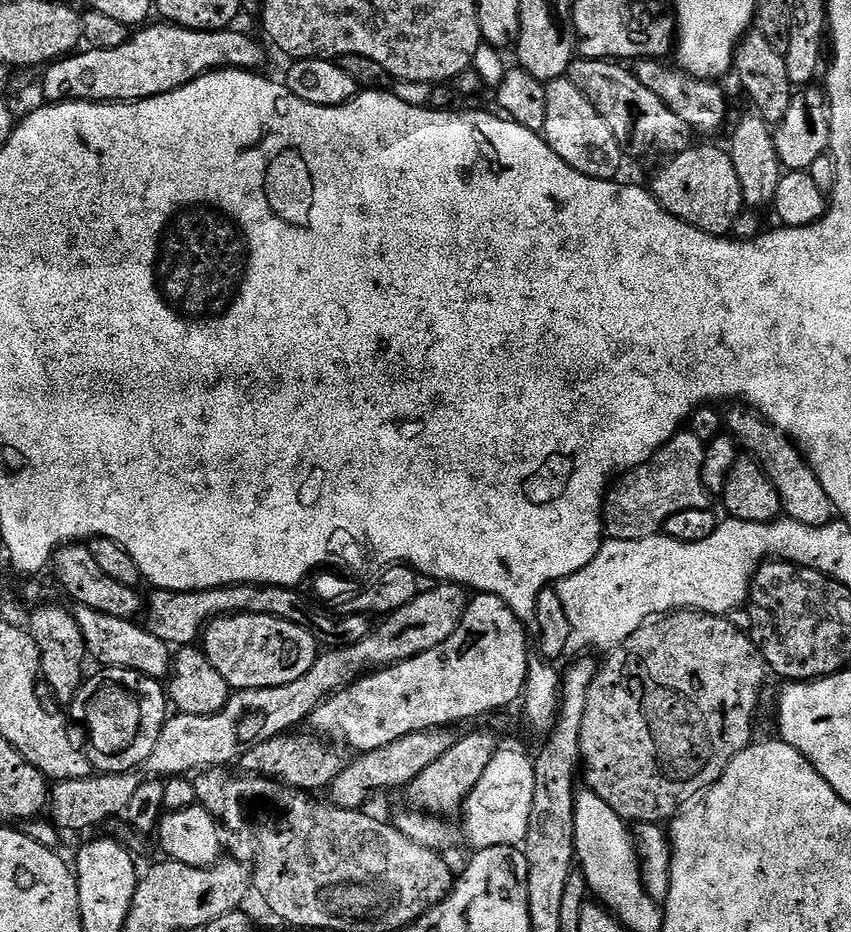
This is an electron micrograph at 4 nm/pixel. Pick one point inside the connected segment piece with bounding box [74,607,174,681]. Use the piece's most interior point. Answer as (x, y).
(115, 643)

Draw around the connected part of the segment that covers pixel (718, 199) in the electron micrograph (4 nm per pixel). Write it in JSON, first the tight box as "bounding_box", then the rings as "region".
{"bounding_box":[650,142,746,237],"region":[[[716,142],[700,143],[665,159],[668,161],[652,176],[650,191],[667,212],[682,222],[711,236],[727,237],[734,226],[734,218],[746,208],[742,185],[728,148],[712,144]]]}

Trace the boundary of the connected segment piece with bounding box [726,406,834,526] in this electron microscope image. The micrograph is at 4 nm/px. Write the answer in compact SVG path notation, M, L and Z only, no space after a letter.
M732 406L726 412L726 428L729 433L738 441L739 447L747 455L755 458L762 466L762 470L770 478L774 490L778 490L778 498L783 515L794 522L806 522L810 526L822 526L834 519L834 509L830 502L830 494L822 490L822 482L814 474L812 467L804 458L804 453L797 448L796 444L782 430L778 430L766 419L761 412L747 406Z

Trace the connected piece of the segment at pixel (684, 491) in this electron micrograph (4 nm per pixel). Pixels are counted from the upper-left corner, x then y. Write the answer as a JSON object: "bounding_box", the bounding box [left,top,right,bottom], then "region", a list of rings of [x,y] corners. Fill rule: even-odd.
{"bounding_box":[604,430,710,539],"region":[[[681,430],[642,466],[623,473],[604,497],[604,531],[607,539],[650,538],[663,529],[666,518],[671,518],[673,514],[709,507],[710,494],[702,482],[705,447],[706,444],[692,432]]]}

